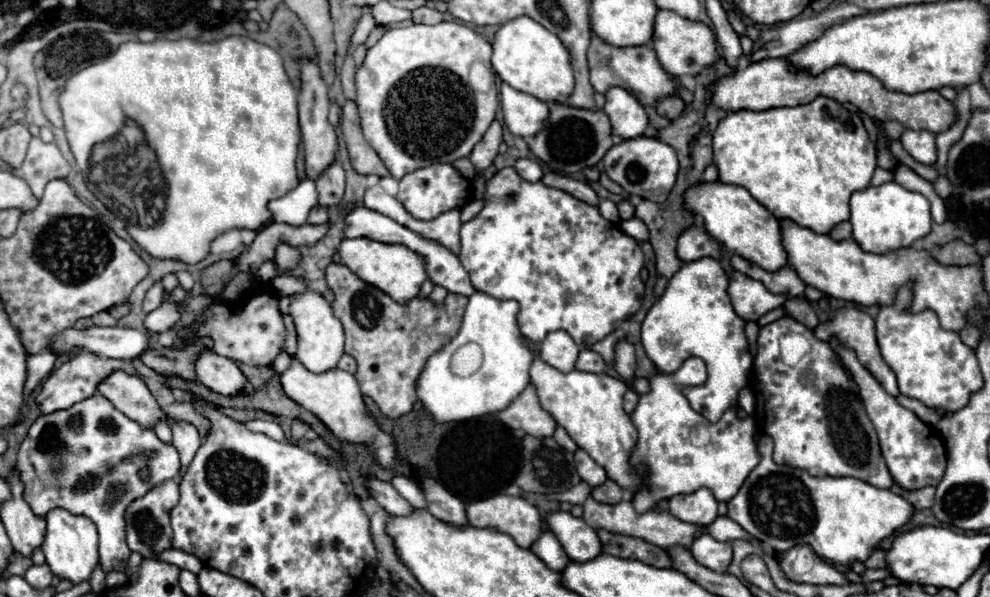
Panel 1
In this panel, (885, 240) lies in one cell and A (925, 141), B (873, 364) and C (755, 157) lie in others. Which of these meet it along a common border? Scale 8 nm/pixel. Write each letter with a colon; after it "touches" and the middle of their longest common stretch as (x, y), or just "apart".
A: apart
B: apart
C: touches (849, 200)

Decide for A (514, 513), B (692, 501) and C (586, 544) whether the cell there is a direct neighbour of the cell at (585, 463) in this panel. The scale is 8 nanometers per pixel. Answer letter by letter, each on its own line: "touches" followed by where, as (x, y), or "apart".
A: apart
B: apart
C: apart

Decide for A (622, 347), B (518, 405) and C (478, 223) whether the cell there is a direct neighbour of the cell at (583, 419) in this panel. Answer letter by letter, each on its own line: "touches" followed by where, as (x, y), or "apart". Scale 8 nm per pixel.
A: touches (625, 382)
B: touches (542, 406)
C: touches (532, 340)

